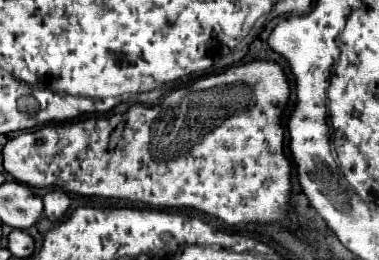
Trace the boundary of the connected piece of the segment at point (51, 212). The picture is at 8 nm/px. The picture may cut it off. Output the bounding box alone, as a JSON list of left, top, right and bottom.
[44,190,70,222]

